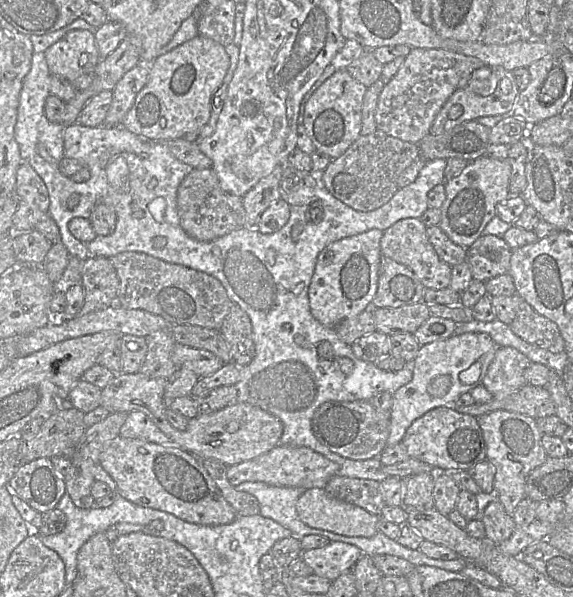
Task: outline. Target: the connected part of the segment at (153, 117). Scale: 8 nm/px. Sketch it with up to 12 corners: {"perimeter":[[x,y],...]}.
{"perimeter":[[197,36],[159,56],[121,127],[153,142],[210,119],[230,58]]}

